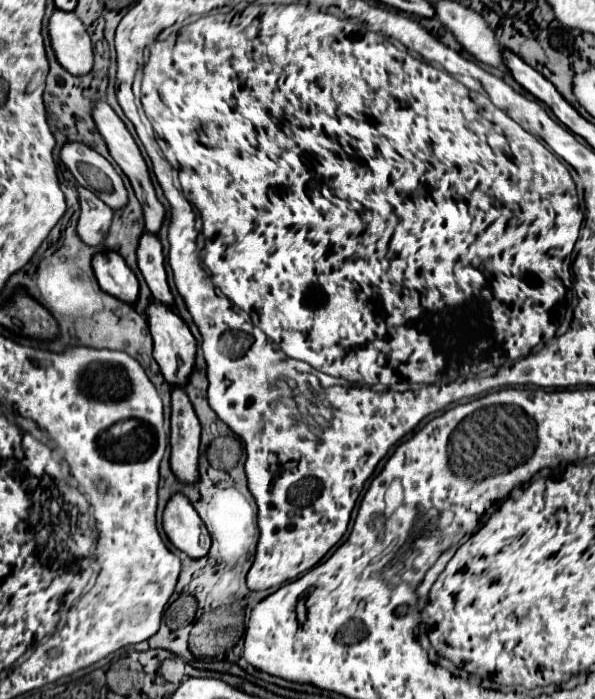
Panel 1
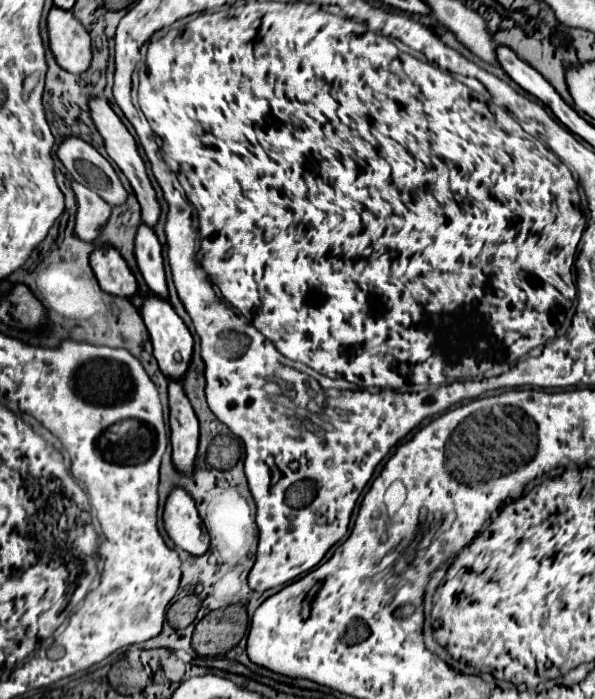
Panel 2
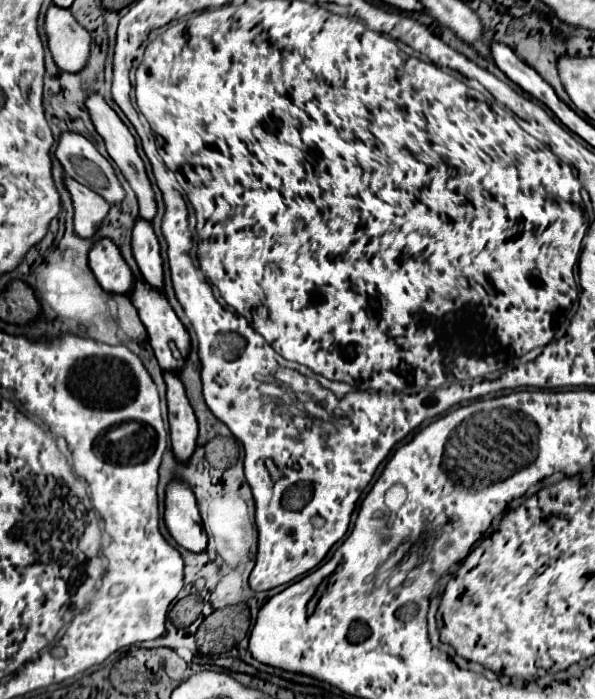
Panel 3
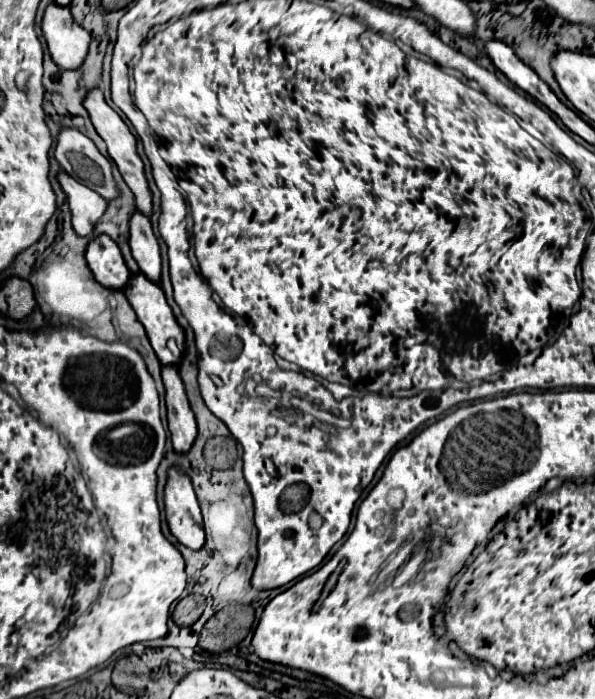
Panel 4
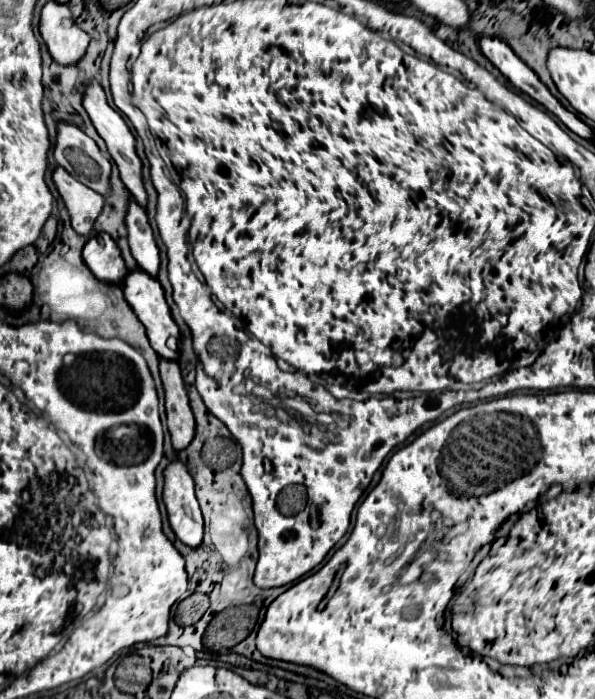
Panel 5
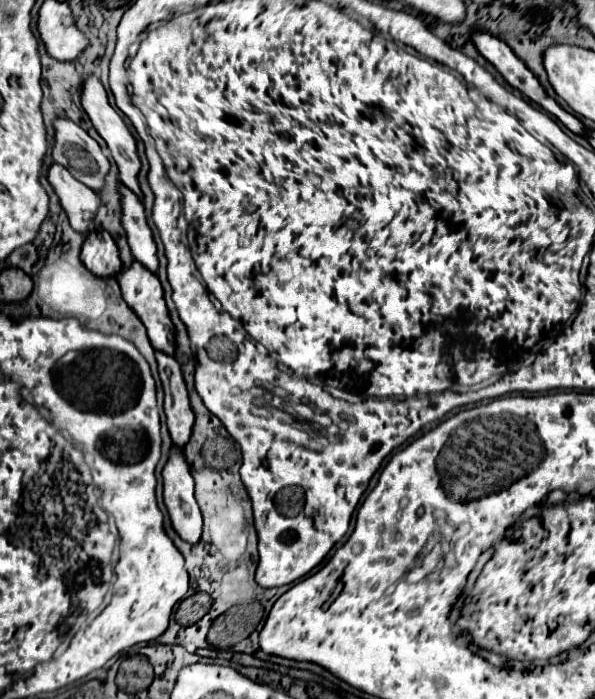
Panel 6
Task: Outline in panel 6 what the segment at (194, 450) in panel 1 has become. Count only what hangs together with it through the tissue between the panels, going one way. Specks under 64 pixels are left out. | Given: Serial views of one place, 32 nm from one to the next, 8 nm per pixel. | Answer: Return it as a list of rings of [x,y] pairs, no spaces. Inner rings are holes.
[[[160,350],[156,352],[156,360],[158,360],[160,380],[164,386],[164,414],[166,414],[168,432],[172,436],[172,442],[182,448],[188,442],[194,424],[194,412],[188,402],[182,370],[172,356],[166,356]]]

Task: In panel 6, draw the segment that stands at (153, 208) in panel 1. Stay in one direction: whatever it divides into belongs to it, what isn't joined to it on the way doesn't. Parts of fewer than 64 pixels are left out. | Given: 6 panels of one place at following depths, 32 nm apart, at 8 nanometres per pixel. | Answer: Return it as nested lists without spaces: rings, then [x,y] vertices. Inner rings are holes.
[[[90,74],[90,76],[82,82],[82,108],[86,110],[88,118],[92,120],[96,132],[106,140],[106,144],[108,144],[108,148],[110,148],[110,154],[112,154],[112,158],[114,158],[116,164],[118,164],[120,180],[122,180],[126,186],[130,186],[130,188],[142,198],[142,192],[140,192],[138,180],[136,180],[136,174],[138,174],[138,170],[140,170],[140,160],[138,160],[138,154],[136,154],[136,140],[134,140],[134,136],[130,134],[130,130],[128,130],[126,122],[122,120],[122,116],[110,106],[108,94],[106,94],[106,90],[104,90],[104,86],[102,86],[102,82],[100,82],[100,78],[98,78],[96,74]]]

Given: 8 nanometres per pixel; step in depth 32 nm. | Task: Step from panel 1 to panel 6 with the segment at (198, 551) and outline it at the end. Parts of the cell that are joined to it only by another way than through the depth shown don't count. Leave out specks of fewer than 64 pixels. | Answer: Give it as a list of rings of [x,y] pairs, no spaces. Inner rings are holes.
[[[172,446],[168,462],[162,470],[164,504],[168,508],[174,530],[186,542],[198,542],[202,534],[202,516],[194,500],[194,480],[182,448]]]

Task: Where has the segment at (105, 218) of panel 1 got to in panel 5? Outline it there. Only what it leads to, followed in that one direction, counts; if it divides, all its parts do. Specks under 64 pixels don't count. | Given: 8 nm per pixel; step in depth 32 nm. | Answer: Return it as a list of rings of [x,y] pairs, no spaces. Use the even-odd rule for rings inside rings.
[[[62,166],[52,170],[52,182],[56,184],[58,194],[70,214],[72,228],[82,236],[88,236],[92,232],[94,220],[100,214],[100,208],[104,206],[104,198],[88,186],[80,184]]]

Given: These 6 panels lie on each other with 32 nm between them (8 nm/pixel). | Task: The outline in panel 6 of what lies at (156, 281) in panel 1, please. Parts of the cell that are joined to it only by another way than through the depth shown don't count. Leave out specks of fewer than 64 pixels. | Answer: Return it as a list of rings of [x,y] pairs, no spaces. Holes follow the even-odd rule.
[[[122,182],[118,184],[118,194],[120,194],[120,208],[122,208],[122,226],[126,230],[126,238],[132,248],[132,256],[144,266],[148,266],[152,272],[156,272],[158,270],[156,244],[146,224],[144,206],[140,198]]]

